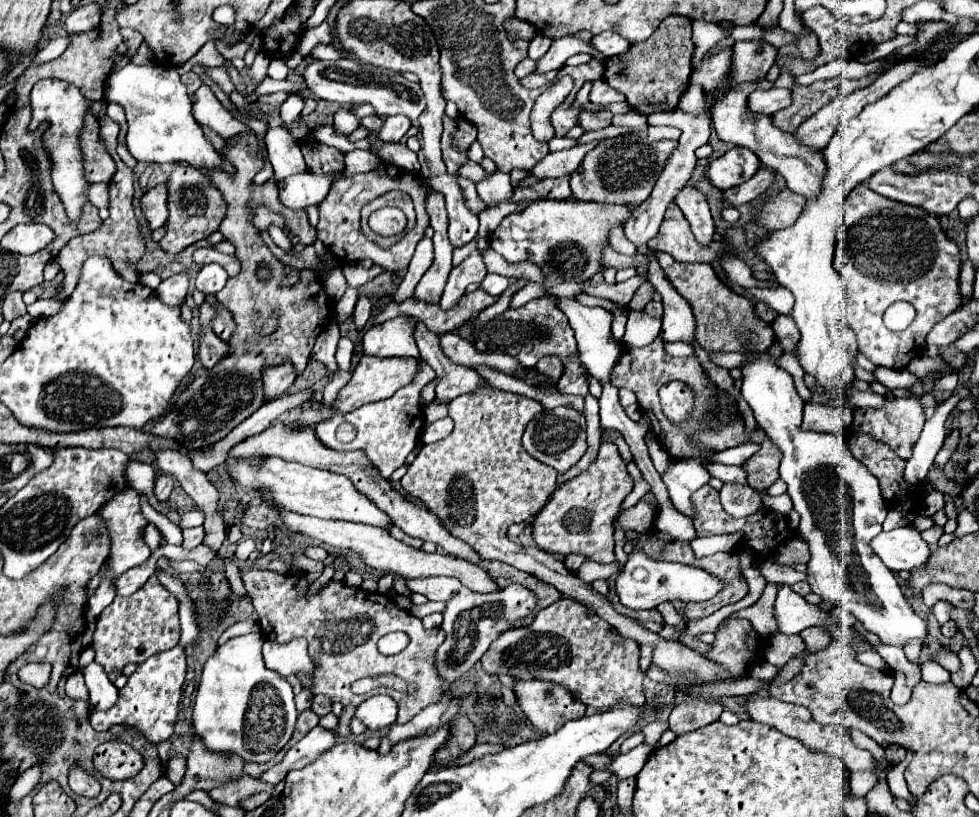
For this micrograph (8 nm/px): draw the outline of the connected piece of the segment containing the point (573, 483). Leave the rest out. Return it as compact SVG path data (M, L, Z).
M613 442L601 444L597 460L583 474L557 486L549 502L533 520L535 544L555 556L581 552L595 562L613 562L613 520L621 502L633 490L633 478L625 466L627 462L621 458Z

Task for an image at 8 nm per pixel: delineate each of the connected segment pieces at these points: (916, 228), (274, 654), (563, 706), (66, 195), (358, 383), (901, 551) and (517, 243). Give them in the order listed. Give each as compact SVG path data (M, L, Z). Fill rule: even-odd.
M857 184L853 192L843 202L843 230L837 236L837 252L835 252L835 268L843 278L845 294L847 294L847 322L857 334L859 350L877 366L885 368L907 368L911 358L923 356L927 348L927 334L935 324L939 324L945 316L949 316L955 308L961 304L961 294L957 290L959 280L959 248L955 242L951 242L945 232L939 226L937 216L913 208L907 204L897 204L895 200L889 200L865 184ZM897 300L907 300L915 306L917 316L913 320L913 326L909 326L903 332L887 330L883 324L883 312L889 304Z
M301 638L291 640L289 644L271 644L267 640L263 644L263 660L267 668L277 670L281 676L313 672L313 662L307 654L307 644Z
M517 680L515 694L527 720L543 734L555 732L561 724L565 724L565 720L577 720L585 716L587 710L585 704L569 696L567 688L555 684L541 684L539 680Z
M39 80L33 86L29 98L31 98L31 110L33 110L31 130L37 130L45 122L49 124L49 128L41 136L41 142L43 142L43 150L49 154L53 186L65 206L67 218L77 222L81 218L83 206L87 202L97 208L107 208L107 204L109 204L107 184L105 182L91 184L85 178L85 158L83 158L81 138L79 138L81 130L85 126L85 114L93 114L97 120L105 118L105 110L107 110L105 100L91 102L81 94L81 90L77 86L73 86L65 80Z
M361 356L359 364L353 370L353 378L351 382L341 388L339 398L335 402L335 408L341 412L351 412L363 404L371 404L371 402L379 402L385 398L391 398L399 388L411 384L411 380L415 378L415 374L421 368L421 360L419 358L411 358L411 356L403 356L403 358L379 358L379 356Z
M907 526L891 532L881 532L877 538L873 538L873 552L893 572L919 568L931 556L929 546L923 542L921 534Z
M577 198L539 200L523 212L505 216L491 234L491 248L509 264L529 260L539 266L545 288L553 288L563 280L587 280L601 268L603 246L611 238L611 228L625 226L637 208L637 204L599 204Z

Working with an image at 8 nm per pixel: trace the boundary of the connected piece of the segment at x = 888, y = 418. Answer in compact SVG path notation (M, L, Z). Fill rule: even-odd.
M929 376L929 380L921 380L921 384L915 384L909 388L909 392L915 398L895 398L895 400L887 400L883 408L861 408L855 410L853 414L853 430L861 430L861 432L869 432L871 436L877 436L877 440L885 440L885 444L889 444L897 456L901 456L903 460L909 460L915 442L919 440L919 434L923 430L925 424L925 416L923 416L923 406L917 402L917 398L923 392L929 392L931 384L935 382L937 376Z

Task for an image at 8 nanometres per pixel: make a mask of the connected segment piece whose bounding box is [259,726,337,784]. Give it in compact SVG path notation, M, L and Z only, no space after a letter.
M315 726L301 742L297 742L287 752L287 756L277 766L273 766L271 770L263 772L259 778L269 782L269 784L279 784L291 770L303 768L303 766L315 762L325 752L329 752L335 746L335 742L337 742L337 736L331 730Z

